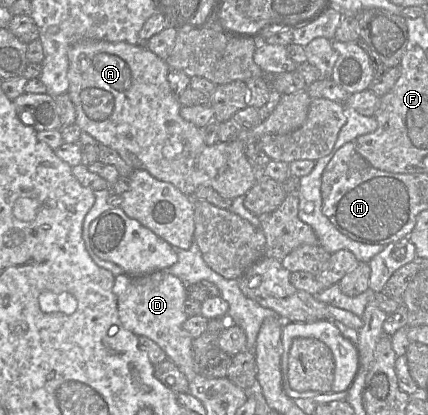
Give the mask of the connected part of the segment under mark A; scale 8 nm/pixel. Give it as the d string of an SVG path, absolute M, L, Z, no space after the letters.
M81 40L70 47L67 93L75 108L75 124L98 143L114 149L134 170L146 170L156 179L171 183L187 196L191 196L198 187L212 188L222 197L231 200L245 196L259 175L246 156L247 141L258 141L265 134L288 134L301 127L307 118L311 102L307 91L282 95L271 115L253 129L243 132L241 138L207 145L202 129L180 116L181 105L169 85L169 67L166 61L144 44Z

